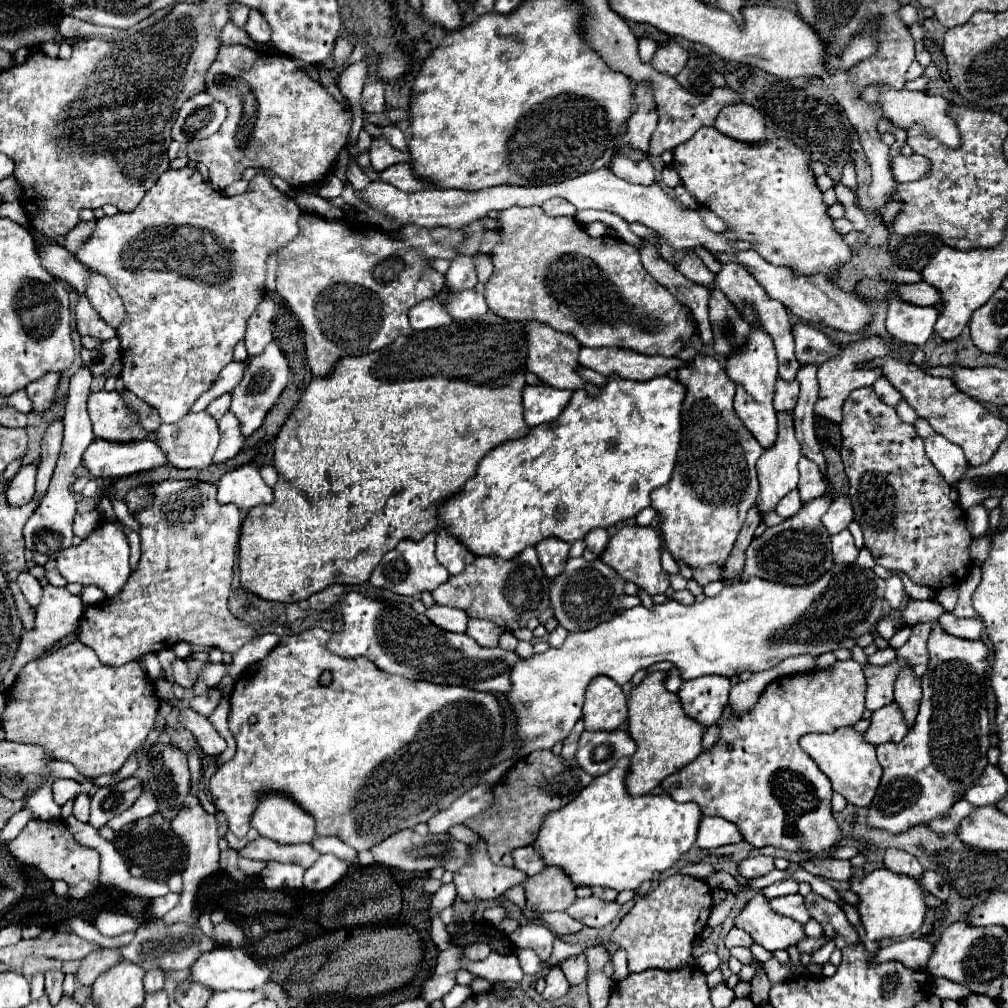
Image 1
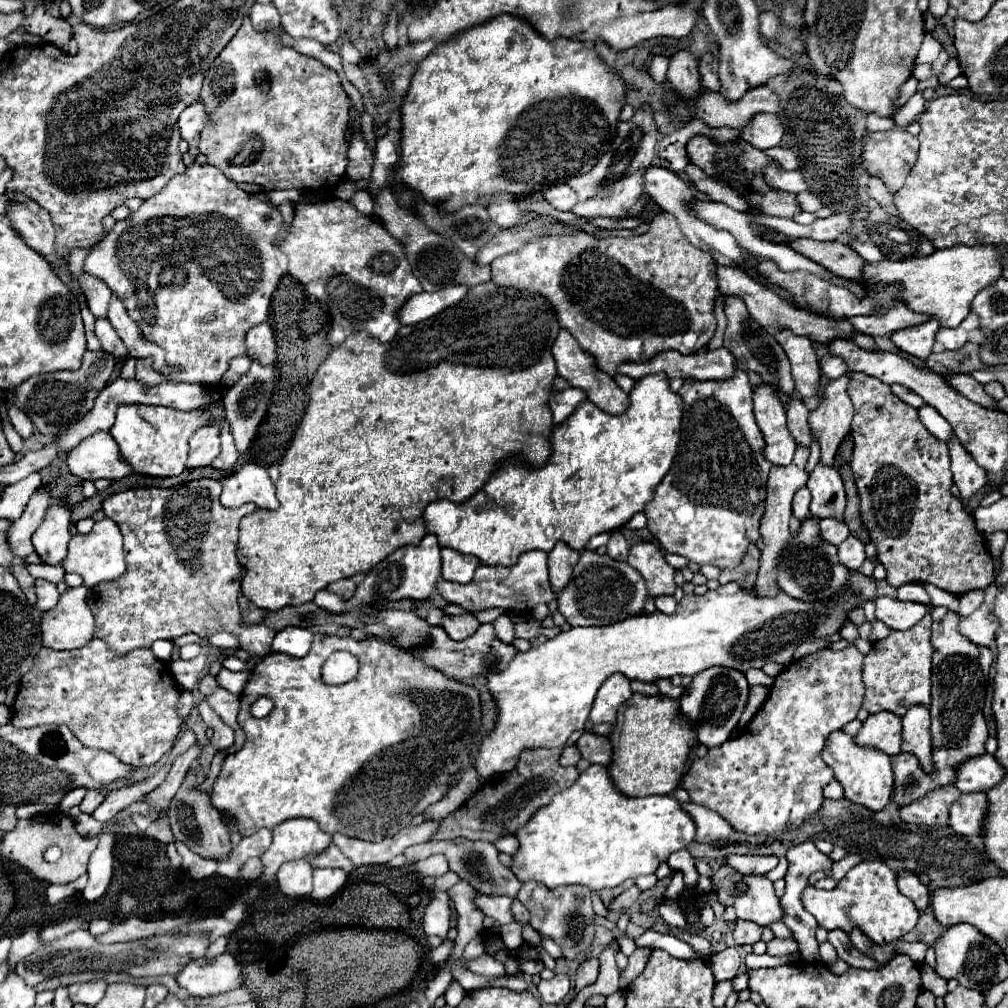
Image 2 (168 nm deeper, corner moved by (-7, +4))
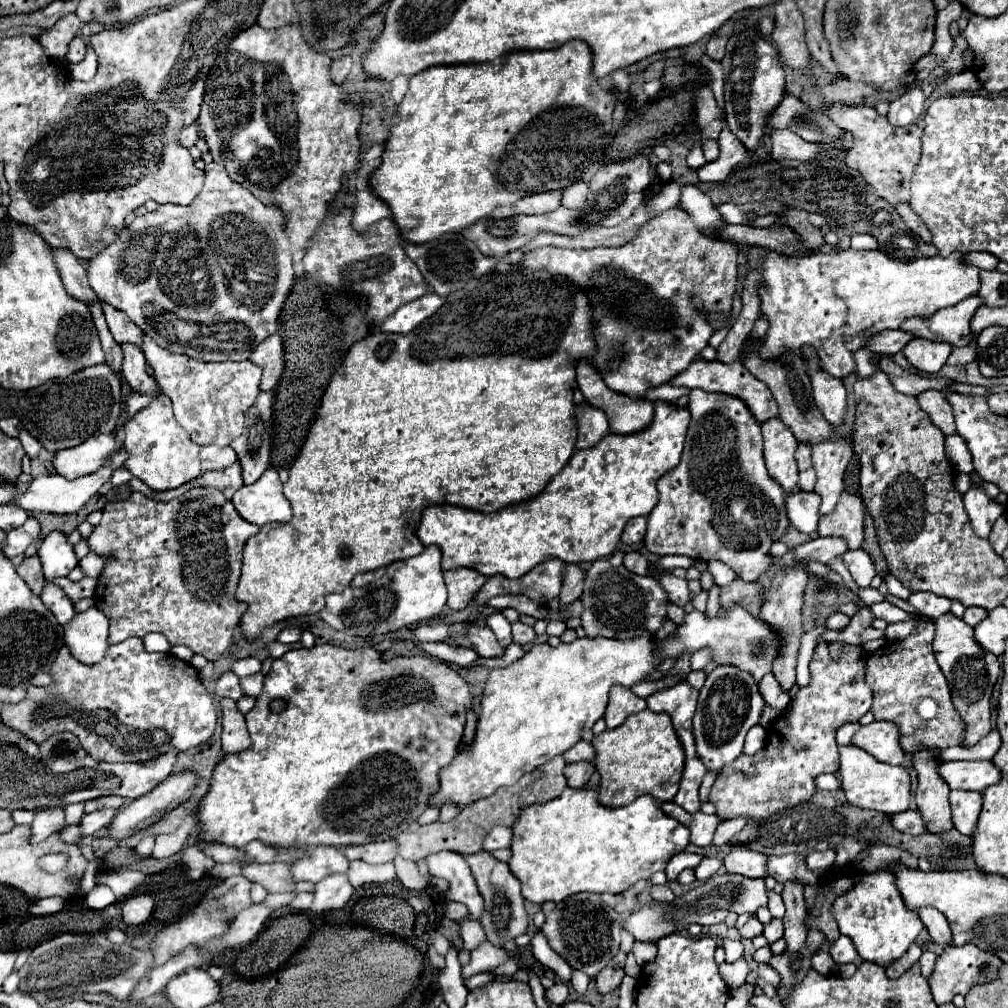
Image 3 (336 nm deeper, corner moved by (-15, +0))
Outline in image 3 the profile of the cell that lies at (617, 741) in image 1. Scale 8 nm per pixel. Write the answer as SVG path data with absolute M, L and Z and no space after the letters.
M577 741L567 753L563 753L563 759L567 763L577 763L577 761L591 761L595 759L595 749L587 741Z

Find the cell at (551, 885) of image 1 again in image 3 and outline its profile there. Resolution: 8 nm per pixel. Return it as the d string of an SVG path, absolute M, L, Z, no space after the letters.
M579 893L561 903L545 903L541 909L547 917L541 933L547 937L551 949L559 953L573 969L579 969L593 979L617 955L621 943L621 917L601 901L599 893Z

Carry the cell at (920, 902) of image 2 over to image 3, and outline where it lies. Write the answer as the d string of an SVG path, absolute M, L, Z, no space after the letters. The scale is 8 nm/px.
M923 907L923 909L919 909L917 913L919 913L923 925L927 927L933 943L937 943L937 945L941 945L941 947L951 945L951 939L953 939L953 937L951 937L951 929L949 929L943 913L939 913L937 909L931 909L931 907Z

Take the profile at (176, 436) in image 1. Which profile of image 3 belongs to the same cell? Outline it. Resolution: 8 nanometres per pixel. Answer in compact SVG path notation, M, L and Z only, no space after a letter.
M219 445L201 447L201 465L203 465L203 471L227 469L235 461L237 461L237 457L235 457L235 451L231 447L219 447Z

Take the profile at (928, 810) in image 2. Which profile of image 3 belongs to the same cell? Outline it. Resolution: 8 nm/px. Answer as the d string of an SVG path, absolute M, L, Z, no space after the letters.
M911 809L907 813L891 815L891 825L893 825L893 829L897 829L901 833L911 833L911 835L921 835L925 831L921 813L919 811L911 811Z

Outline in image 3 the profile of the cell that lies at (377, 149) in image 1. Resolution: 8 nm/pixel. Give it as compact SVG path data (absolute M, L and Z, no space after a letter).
M365 187L361 191L357 191L357 209L353 213L353 219L351 219L351 225L357 233L367 233L367 229L379 221L379 219L385 219L385 217L391 217L391 211L389 207L379 201L371 187Z

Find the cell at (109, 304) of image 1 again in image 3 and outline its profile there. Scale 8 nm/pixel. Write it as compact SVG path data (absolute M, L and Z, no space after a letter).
M143 337L143 355L155 369L155 381L173 403L175 417L197 445L227 447L245 429L245 413L259 395L261 369L251 361L203 363L159 347L151 337Z

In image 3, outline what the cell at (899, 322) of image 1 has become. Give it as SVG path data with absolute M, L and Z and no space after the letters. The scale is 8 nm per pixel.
M921 337L909 341L903 349L903 355L907 357L909 365L923 373L937 373L947 363L949 353L951 353L951 345L927 341Z

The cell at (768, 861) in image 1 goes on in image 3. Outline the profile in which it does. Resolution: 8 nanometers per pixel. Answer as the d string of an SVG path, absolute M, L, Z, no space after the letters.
M737 847L723 859L727 873L737 873L743 877L765 877L765 863L767 857L763 857L763 853L743 847Z

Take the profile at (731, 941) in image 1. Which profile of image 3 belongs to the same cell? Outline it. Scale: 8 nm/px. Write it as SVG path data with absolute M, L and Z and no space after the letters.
M751 919L751 921L747 921L747 923L739 929L739 933L741 933L743 937L753 939L753 937L757 937L757 935L763 933L763 923L761 923L759 919Z

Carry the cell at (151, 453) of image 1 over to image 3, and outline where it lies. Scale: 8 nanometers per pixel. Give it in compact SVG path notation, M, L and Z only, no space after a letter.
M113 433L95 435L87 441L83 441L83 445L55 453L53 467L59 475L63 475L67 479L77 479L81 475L89 475L95 469L99 469L101 463L107 461L107 455L111 455L113 451L117 451L121 447L123 447L123 443L119 439L115 439Z

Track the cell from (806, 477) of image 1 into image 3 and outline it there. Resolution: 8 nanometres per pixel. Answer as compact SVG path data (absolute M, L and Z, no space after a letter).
M843 493L835 513L819 519L817 533L821 537L841 537L849 549L861 549L863 543L863 501L851 493Z

